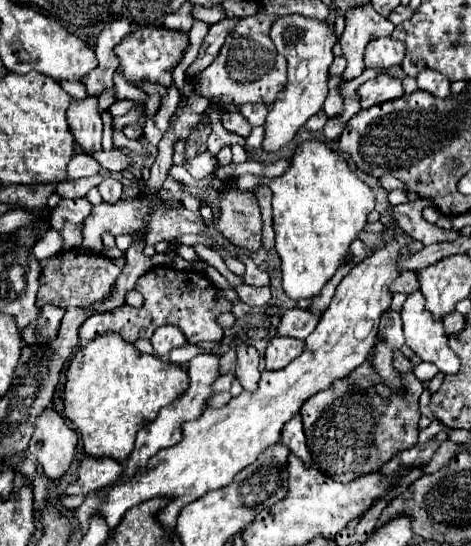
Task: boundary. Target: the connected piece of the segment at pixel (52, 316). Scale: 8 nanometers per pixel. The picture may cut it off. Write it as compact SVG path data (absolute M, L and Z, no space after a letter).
M46 306L38 320L34 320L34 324L30 324L30 328L22 330L22 338L28 344L48 344L50 340L56 338L58 334L58 324L64 316L62 308L54 308L54 306Z

